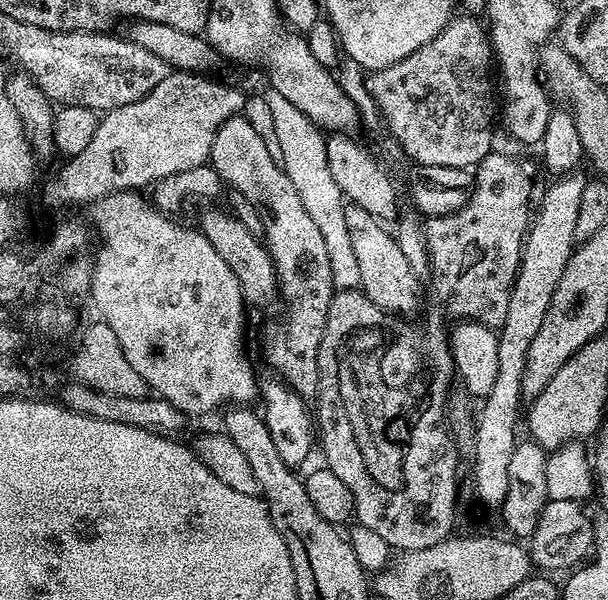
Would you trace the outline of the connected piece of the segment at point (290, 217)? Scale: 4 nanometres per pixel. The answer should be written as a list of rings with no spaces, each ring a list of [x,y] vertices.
[[[243,114],[232,117],[214,134],[214,146],[210,157],[210,167],[220,175],[220,179],[235,195],[244,196],[247,202],[257,211],[264,227],[262,243],[268,250],[272,264],[276,268],[278,292],[284,295],[284,309],[277,320],[272,320],[264,328],[264,356],[272,368],[277,368],[279,379],[292,388],[299,396],[315,397],[320,390],[320,371],[318,370],[318,350],[326,330],[326,318],[330,310],[330,302],[334,295],[334,285],[330,268],[329,255],[326,252],[325,239],[316,223],[310,218],[309,211],[302,206],[298,192],[294,190],[294,182],[270,158],[266,142],[261,134],[254,130]]]

